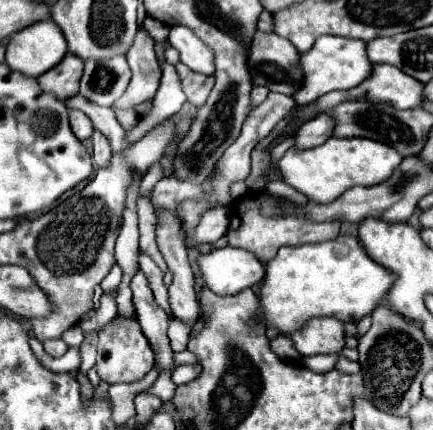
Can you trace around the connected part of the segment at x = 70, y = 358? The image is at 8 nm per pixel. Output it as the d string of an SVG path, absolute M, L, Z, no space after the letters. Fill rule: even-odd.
M30 338L29 344L31 349L36 352L36 358L48 368L48 370L54 370L54 372L72 372L72 370L78 370L78 366L80 366L80 352L78 352L78 348L72 348L72 350L68 350L64 356L60 356L60 358L50 358L46 352L44 352L44 348L42 348L42 342L37 338Z

